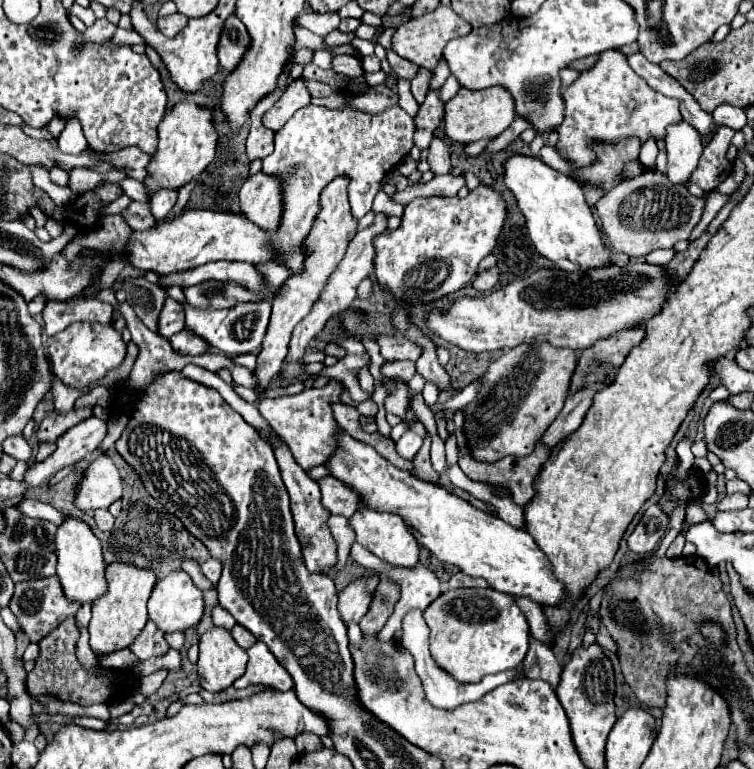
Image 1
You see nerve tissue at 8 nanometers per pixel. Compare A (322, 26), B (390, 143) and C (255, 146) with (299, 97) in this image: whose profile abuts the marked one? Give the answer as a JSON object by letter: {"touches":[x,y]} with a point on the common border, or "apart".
{"A":"apart","B":{"touches":[291,116]},"C":{"touches":[268,110]}}

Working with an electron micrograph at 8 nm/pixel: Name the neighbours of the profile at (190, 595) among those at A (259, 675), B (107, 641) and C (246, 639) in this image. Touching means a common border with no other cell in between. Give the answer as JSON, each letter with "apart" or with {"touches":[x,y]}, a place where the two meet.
{"A":"apart","B":{"touches":[148,598]},"C":"apart"}

